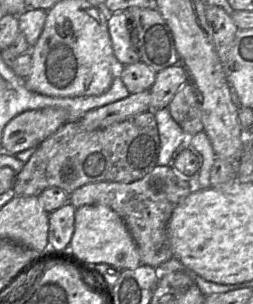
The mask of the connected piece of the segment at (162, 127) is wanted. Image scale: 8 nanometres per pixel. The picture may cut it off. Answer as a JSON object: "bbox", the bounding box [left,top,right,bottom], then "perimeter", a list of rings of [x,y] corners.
{"bbox":[154,107,187,166],"perimeter":[[[168,107],[154,111],[154,115],[160,138],[158,166],[169,166],[174,152],[187,141],[187,134],[173,119]]]}

